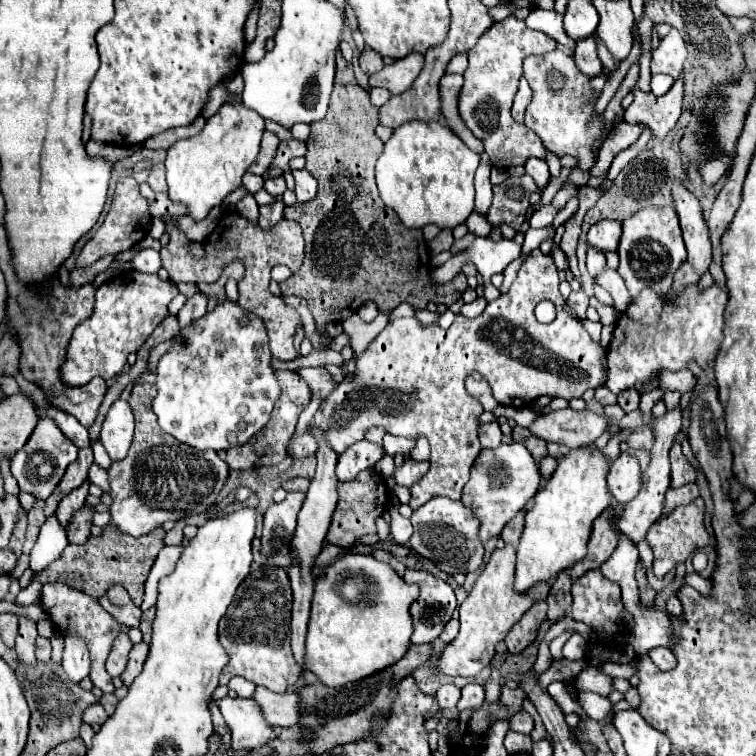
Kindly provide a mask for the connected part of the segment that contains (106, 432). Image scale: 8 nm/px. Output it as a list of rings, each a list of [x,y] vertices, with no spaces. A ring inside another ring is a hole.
[[[116,399],[104,419],[100,443],[112,461],[122,461],[128,453],[134,433],[134,415],[126,399]]]

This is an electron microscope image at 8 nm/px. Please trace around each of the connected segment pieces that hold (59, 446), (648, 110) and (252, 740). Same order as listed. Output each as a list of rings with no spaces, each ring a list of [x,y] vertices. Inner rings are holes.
[[[40,419],[36,429],[32,431],[32,437],[26,441],[24,449],[20,449],[20,453],[16,453],[16,457],[12,459],[10,471],[18,481],[20,491],[26,491],[36,499],[48,499],[52,495],[52,489],[56,489],[58,481],[62,479],[66,467],[72,461],[76,461],[76,455],[78,455],[76,445],[72,445],[72,441],[68,441],[64,433],[56,429],[56,423],[48,419]]]
[[[680,75],[670,91],[662,97],[652,93],[644,93],[642,89],[634,87],[634,101],[624,113],[626,123],[640,123],[644,121],[650,125],[656,137],[666,137],[670,129],[674,129],[676,121],[682,115],[682,97],[684,97],[684,77]]]
[[[224,697],[218,707],[232,729],[232,749],[256,749],[274,737],[272,725],[264,721],[252,699]]]

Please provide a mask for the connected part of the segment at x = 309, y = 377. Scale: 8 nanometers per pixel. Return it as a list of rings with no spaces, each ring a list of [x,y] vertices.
[[[300,367],[296,373],[300,373],[300,377],[310,385],[312,393],[320,391],[322,397],[326,397],[336,387],[324,367]]]

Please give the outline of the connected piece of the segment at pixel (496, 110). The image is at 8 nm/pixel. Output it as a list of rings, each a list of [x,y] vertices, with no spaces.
[[[508,17],[494,23],[468,51],[468,69],[464,73],[464,87],[458,97],[460,117],[468,129],[484,143],[486,153],[494,167],[508,169],[520,163],[526,163],[528,157],[546,159],[546,147],[540,137],[522,123],[516,123],[510,115],[512,99],[518,91],[518,79],[522,77],[522,59],[526,55],[540,55],[554,51],[554,39],[546,33],[528,29],[524,21]]]

